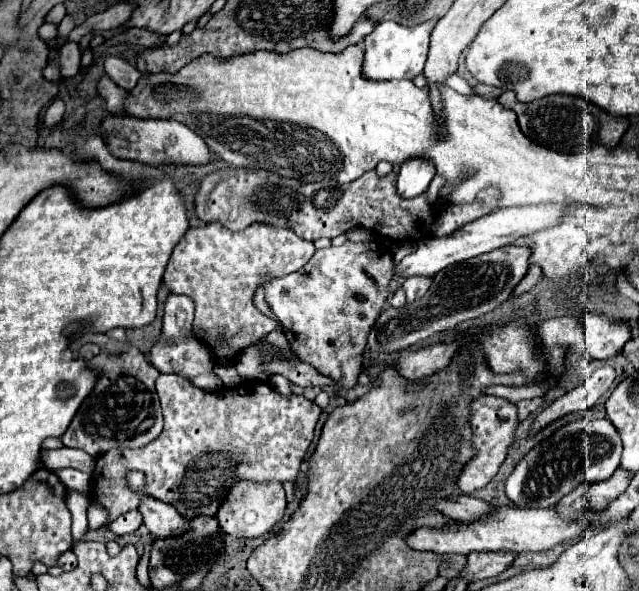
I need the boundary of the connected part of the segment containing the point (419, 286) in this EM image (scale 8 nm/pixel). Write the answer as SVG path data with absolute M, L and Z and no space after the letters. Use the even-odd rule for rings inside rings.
M413 275L411 279L407 279L403 283L403 289L407 293L407 301L411 303L411 301L423 297L429 291L429 287L431 287L431 279L433 277L421 277L421 275Z

